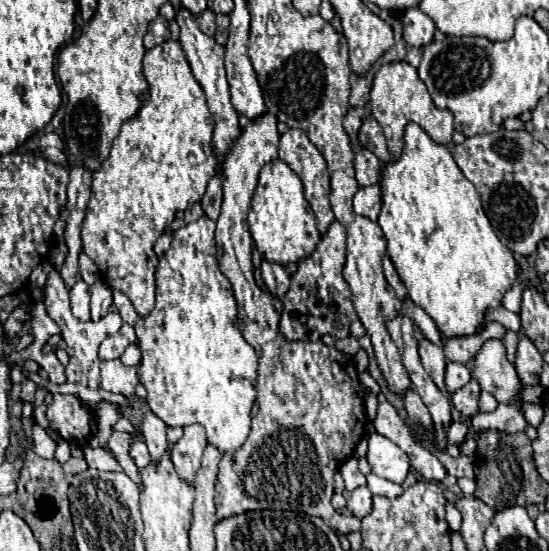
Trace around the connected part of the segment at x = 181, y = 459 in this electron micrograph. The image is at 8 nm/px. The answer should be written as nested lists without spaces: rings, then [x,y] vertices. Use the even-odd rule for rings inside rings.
[[[191,424],[183,428],[183,438],[177,442],[177,446],[171,448],[171,460],[183,482],[193,484],[195,474],[201,466],[201,454],[205,450],[205,444],[207,444],[207,438],[205,438],[203,426]]]

